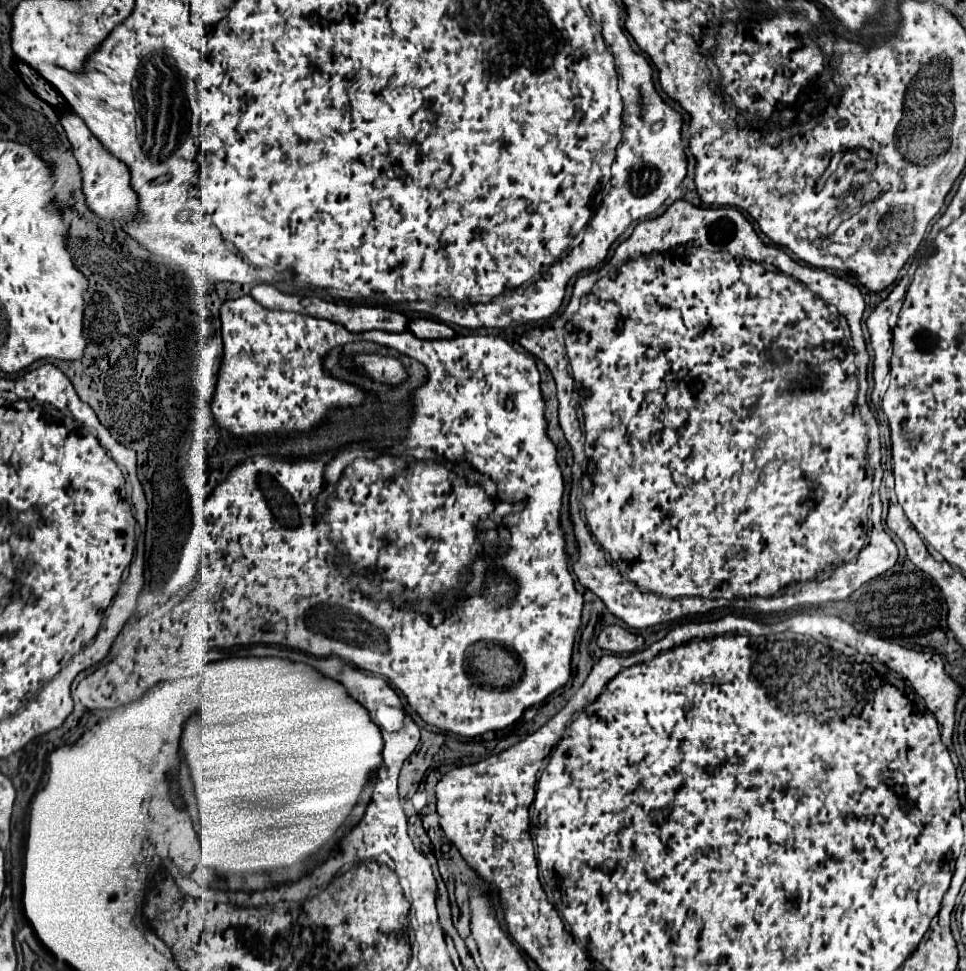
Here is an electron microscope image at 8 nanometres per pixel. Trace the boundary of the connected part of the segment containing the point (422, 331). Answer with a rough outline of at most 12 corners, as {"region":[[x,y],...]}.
{"region":[[411,319],[419,339],[449,339],[455,331],[433,319]]}

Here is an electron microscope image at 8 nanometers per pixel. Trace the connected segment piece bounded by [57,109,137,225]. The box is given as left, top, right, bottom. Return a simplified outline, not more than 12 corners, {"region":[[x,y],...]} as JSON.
{"region":[[59,111],[87,205],[119,225],[137,215],[127,167],[85,121]]}

